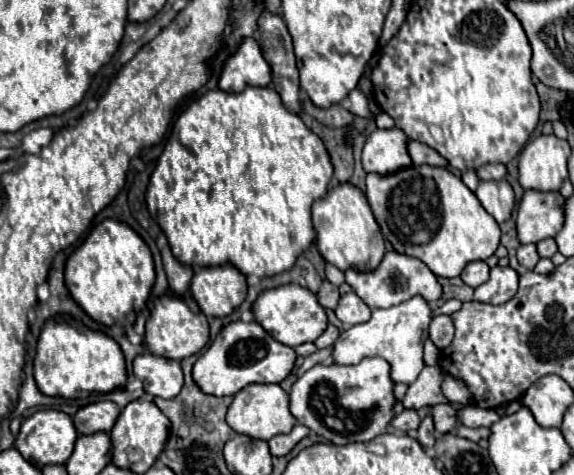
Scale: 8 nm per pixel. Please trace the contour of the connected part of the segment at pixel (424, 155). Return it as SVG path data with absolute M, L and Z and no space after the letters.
M410 140L408 142L408 152L414 164L432 164L432 166L448 166L446 160L442 160L442 156L438 156L438 152L434 152L434 148L430 148L428 144Z

